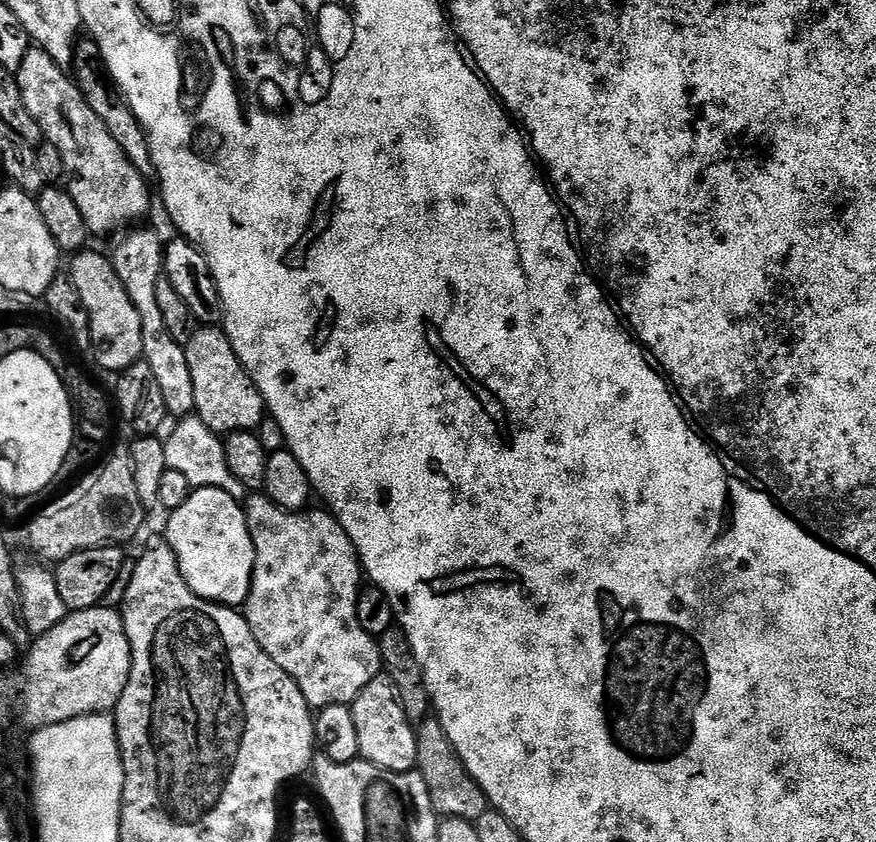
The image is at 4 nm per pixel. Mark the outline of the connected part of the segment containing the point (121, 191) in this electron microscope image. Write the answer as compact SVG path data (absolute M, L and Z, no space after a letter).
M35 46L29 47L28 53L24 58L22 58L22 64L19 70L14 73L17 80L18 86L21 88L22 100L26 104L26 108L29 110L30 114L33 115L34 121L37 122L38 126L41 128L41 137L47 143L52 144L58 150L58 154L62 154L62 162L64 163L64 170L66 173L66 191L72 195L74 202L78 202L78 210L82 210L82 218L86 222L89 233L95 234L96 232L100 236L104 236L107 232L119 233L121 230L127 229L129 226L127 224L132 224L135 220L140 220L148 212L148 207L152 204L152 196L148 193L148 182L146 178L141 174L140 171L135 168L131 162L126 158L126 154L122 154L122 150L118 146L118 142L114 142L114 138L110 138L110 130L106 130L106 126L102 126L102 118L98 118L98 114L94 114L94 110L90 110L88 103L84 101L83 96L80 95L80 88L76 84L75 79L65 69L57 66L50 54L46 54Z

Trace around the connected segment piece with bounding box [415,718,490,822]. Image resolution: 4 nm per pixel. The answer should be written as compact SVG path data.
M429 718L415 725L416 755L415 771L422 774L426 782L426 790L430 790L430 802L434 806L437 817L462 818L475 822L490 810L490 805L482 786L464 768L464 763L458 758L450 738L446 738L446 730L439 720Z

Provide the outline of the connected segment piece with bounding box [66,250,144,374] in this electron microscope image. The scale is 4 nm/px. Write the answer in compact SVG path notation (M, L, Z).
M81 250L71 257L72 265L66 268L66 275L74 290L78 290L78 298L82 298L88 315L97 366L111 374L119 374L137 364L144 355L142 318L138 318L138 310L134 310L134 302L130 302L130 294L126 294L126 286L122 286L122 278L118 278L111 259L105 253L103 256L100 252L88 251Z

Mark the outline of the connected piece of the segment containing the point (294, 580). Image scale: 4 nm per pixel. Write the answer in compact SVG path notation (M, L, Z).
M263 494L249 495L243 505L243 510L250 530L254 554L252 588L248 591L248 598L242 605L244 621L250 626L254 638L262 646L262 650L266 650L266 654L270 654L270 658L274 658L274 662L278 662L278 666L282 666L282 670L286 670L286 674L290 674L290 678L296 680L296 684L302 690L309 708L319 710L335 704L351 705L352 701L358 698L358 694L362 694L362 690L366 690L366 686L370 686L370 682L378 679L382 672L380 646L377 637L366 634L366 630L362 630L362 626L358 626L358 618L356 617L356 603L362 587L362 569L360 558L356 555L356 547L352 545L350 538L342 530L342 526L336 521L335 516L327 510L309 511L307 514L304 512L287 512L285 508L279 508L275 502L269 500Z

